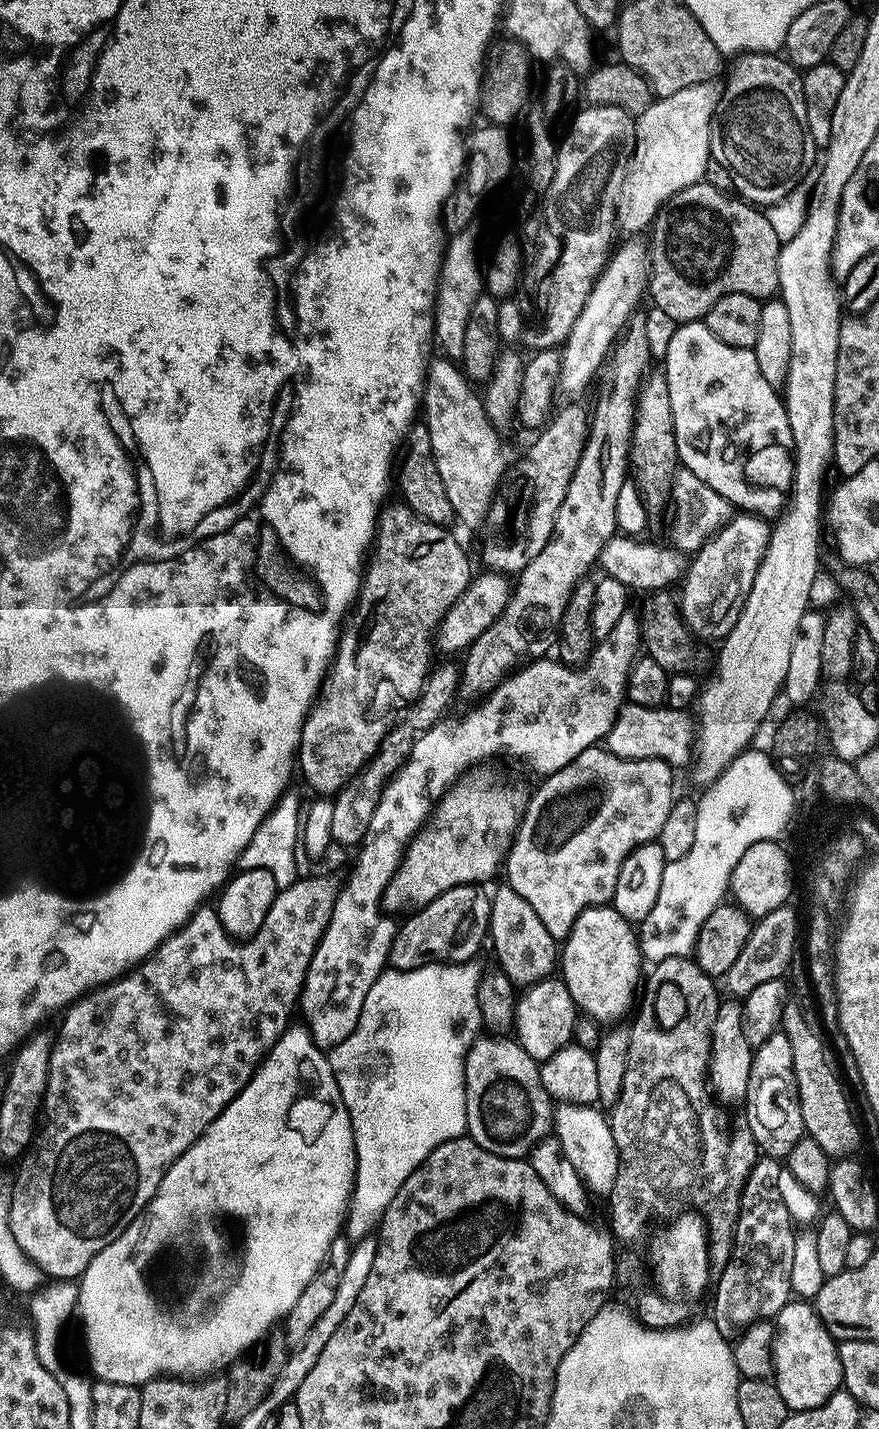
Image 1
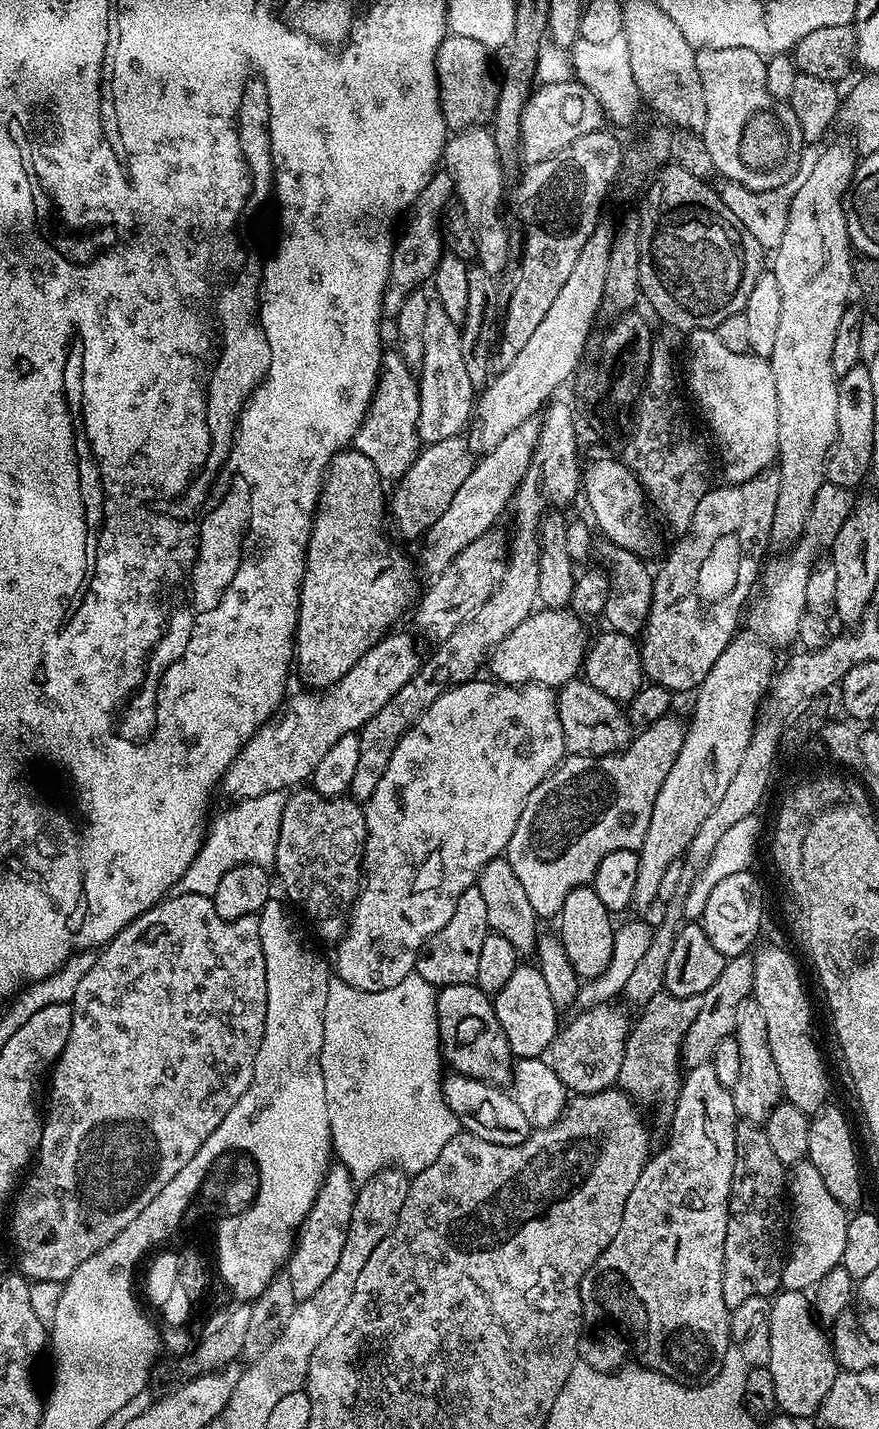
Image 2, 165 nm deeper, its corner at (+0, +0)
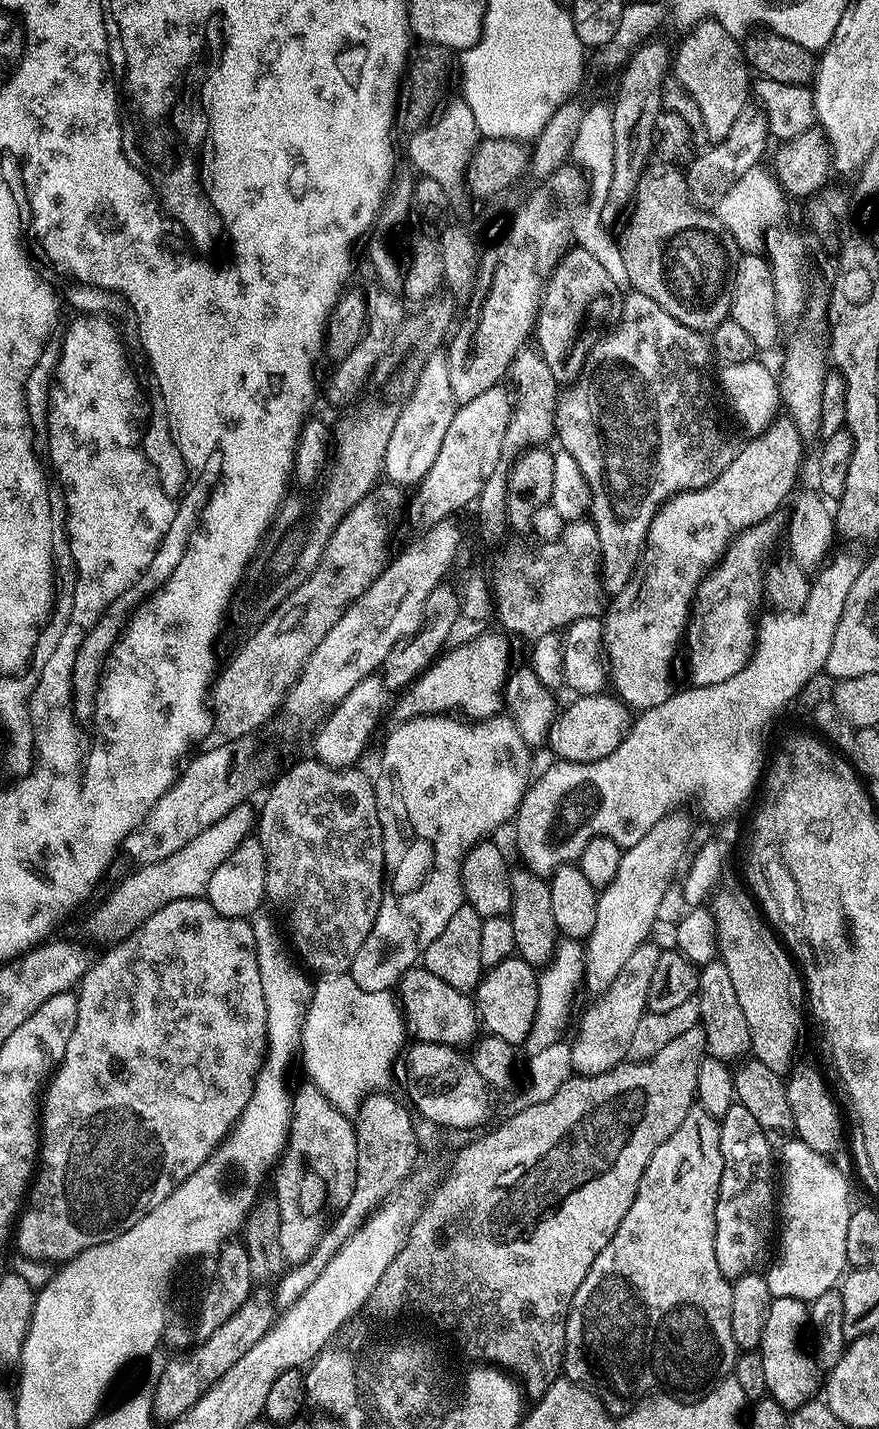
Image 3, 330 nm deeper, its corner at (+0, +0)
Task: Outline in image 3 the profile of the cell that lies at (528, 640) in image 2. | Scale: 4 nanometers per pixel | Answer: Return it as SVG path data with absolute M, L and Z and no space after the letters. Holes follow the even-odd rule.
M489 630L470 642L449 647L431 668L399 693L400 701L396 709L395 704L391 709L393 721L403 722L437 714L463 714L469 721L475 722L497 715L502 708L504 681L510 671L508 643L509 637L503 631Z

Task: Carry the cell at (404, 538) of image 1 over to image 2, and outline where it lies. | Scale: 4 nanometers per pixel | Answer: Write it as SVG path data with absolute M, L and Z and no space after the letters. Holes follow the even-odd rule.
M345 450L337 452L332 463L329 464L327 475L324 477L324 487L320 490L320 503L316 510L316 519L312 521L312 536L308 539L308 554L304 562L304 581L300 583L300 613L296 619L296 638L294 641L294 664L300 667L301 685L312 690L327 690L336 684L366 655L369 648L381 639L389 631L388 628L404 611L408 608L408 603L412 600L412 588L408 583L412 576L408 573L408 568L404 565L404 560L400 556L392 557L388 553L388 544L384 541L384 516L386 520L386 492L384 496L385 481L381 480L378 470L366 458L366 454L355 450Z

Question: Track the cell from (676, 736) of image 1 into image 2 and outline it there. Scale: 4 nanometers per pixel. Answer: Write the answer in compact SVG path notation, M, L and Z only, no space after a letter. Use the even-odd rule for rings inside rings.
M584 678L568 680L560 685L556 697L556 709L558 718L562 722L564 747L573 756L614 756L623 752L634 739L634 725L626 715L625 709L588 684Z

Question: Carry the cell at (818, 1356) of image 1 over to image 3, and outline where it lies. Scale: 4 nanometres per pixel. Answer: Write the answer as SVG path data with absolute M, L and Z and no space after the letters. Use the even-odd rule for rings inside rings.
M775 1297L770 1306L770 1314L766 1314L766 1326L762 1330L762 1342L759 1354L762 1358L762 1370L766 1374L767 1395L778 1401L786 1409L795 1410L821 1391L822 1380L816 1377L818 1365L811 1355L804 1353L800 1345L800 1331L805 1331L809 1305L798 1298Z

